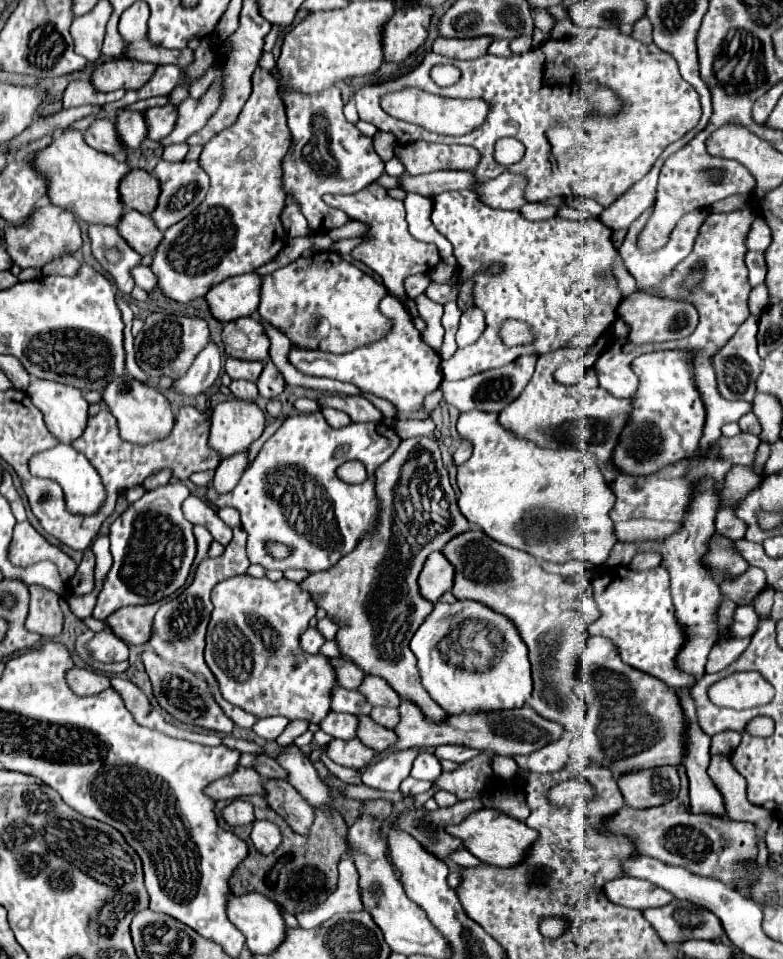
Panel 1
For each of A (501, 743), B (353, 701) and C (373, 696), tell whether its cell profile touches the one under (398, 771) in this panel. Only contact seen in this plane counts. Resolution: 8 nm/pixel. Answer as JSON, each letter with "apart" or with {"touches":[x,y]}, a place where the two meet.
{"A":{"touches":[410,747]},"B":"apart","C":"apart"}

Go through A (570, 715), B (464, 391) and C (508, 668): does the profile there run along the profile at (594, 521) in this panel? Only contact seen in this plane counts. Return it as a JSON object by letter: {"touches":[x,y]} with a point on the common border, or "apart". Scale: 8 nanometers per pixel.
{"A":{"touches":[505,544]},"B":{"touches":[478,410]},"C":"apart"}

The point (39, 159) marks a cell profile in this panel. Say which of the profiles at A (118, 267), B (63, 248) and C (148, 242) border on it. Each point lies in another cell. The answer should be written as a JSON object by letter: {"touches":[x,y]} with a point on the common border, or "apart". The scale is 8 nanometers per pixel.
{"A":{"touches":[102,223]},"B":{"touches":[66,210]},"C":{"touches":[120,217]}}

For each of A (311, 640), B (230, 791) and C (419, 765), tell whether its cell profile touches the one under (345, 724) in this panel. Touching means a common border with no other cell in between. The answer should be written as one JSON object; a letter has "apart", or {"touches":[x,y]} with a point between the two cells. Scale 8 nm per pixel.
{"A":"apart","B":"apart","C":"apart"}

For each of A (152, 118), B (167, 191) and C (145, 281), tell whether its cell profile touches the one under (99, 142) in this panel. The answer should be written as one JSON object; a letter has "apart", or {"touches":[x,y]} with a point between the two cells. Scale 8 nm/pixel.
{"A":"apart","B":"apart","C":"apart"}

